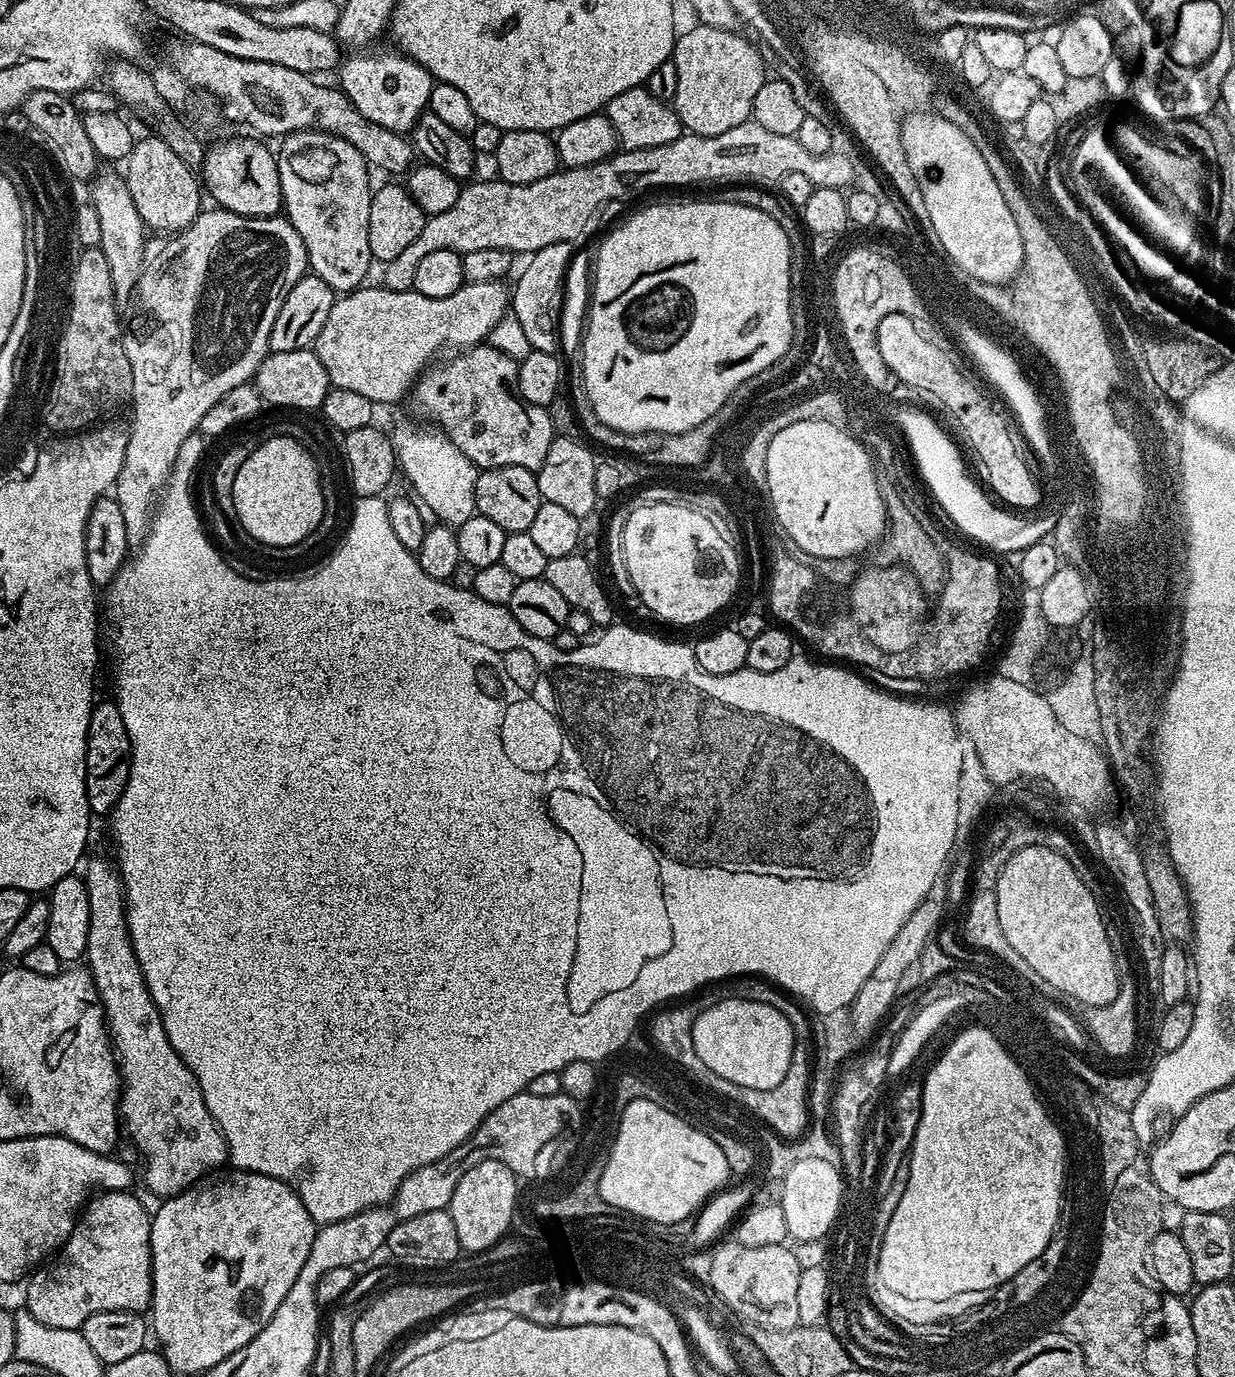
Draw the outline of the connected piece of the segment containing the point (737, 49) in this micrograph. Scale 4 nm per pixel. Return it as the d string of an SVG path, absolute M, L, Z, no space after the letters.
M699 23L690 30L690 34L682 34L676 38L676 46L672 50L671 59L674 70L678 70L678 90L674 90L671 105L675 108L681 125L693 136L713 136L725 130L734 130L734 126L749 123L754 106L754 94L762 90L765 77L765 57L761 49L740 36L739 31L716 29L714 26Z

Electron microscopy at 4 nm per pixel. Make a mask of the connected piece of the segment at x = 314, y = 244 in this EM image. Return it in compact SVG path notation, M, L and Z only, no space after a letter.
M305 130L302 132L292 132L283 137L279 141L278 155L276 165L278 166L278 178L280 179L280 189L282 190L283 215L294 226L294 230L298 230L298 234L302 238L302 242L306 246L306 254L308 255L308 266L311 275L322 278L322 282L326 282L326 286L330 286L332 291L337 294L351 292L365 283L364 275L368 272L368 267L374 264L372 255L370 254L370 202L374 191L373 185L368 185L368 172L370 173L370 165L364 161L364 156L354 150L354 146L350 146L350 142L346 142L346 138L335 136L329 132L318 132L315 130Z

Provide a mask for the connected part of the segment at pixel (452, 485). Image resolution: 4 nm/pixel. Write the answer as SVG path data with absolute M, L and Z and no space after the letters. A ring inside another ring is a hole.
M423 423L400 424L390 432L391 442L395 448L395 455L399 467L428 468L428 492L426 491L427 511L436 515L437 521L448 526L459 526L471 516L477 515L474 486L478 469L475 464L462 454L450 442L439 428L425 426ZM424 427L424 428L423 428Z

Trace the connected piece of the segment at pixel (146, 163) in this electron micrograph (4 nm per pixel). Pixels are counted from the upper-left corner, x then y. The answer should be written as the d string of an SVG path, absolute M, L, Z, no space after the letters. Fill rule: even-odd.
M148 134L145 140L137 139L133 143L122 175L128 183L130 198L134 198L134 206L138 206L145 229L175 234L189 228L202 211L202 184L197 173L188 169L178 154L174 154L174 150L155 134Z

